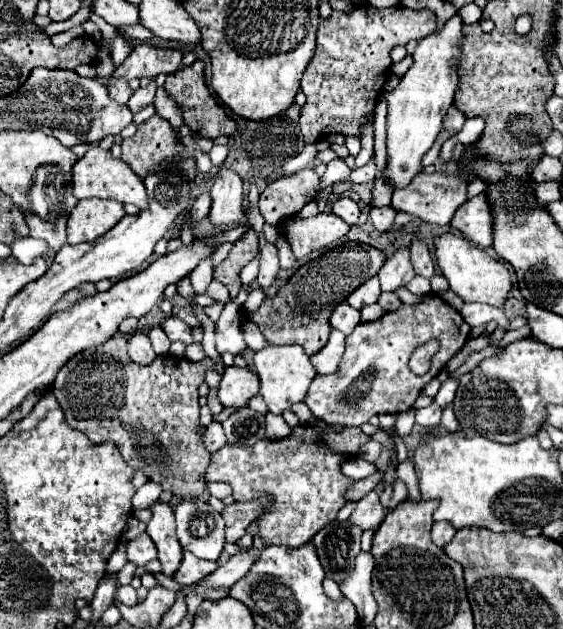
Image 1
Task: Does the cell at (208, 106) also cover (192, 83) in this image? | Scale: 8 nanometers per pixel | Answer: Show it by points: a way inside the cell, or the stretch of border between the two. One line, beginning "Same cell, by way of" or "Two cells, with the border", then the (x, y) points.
Same cell, by way of (202, 95)

